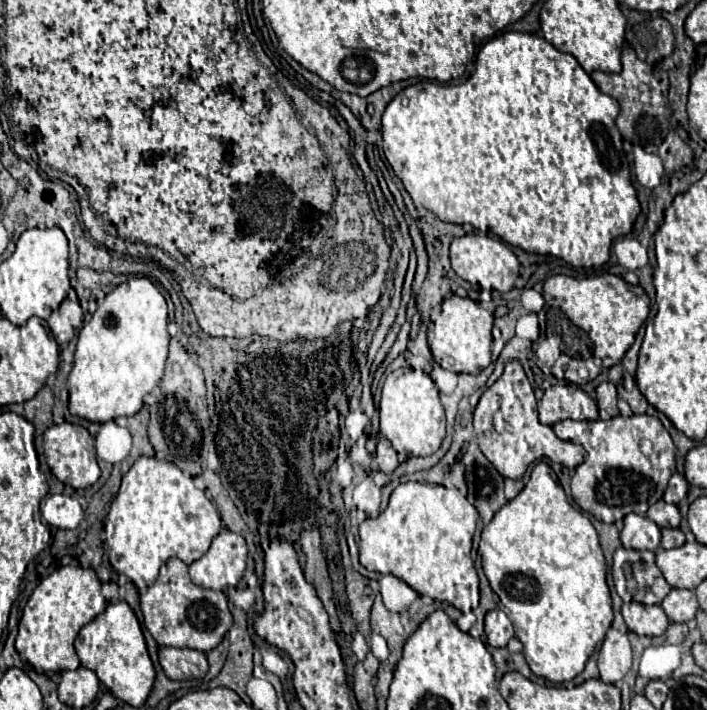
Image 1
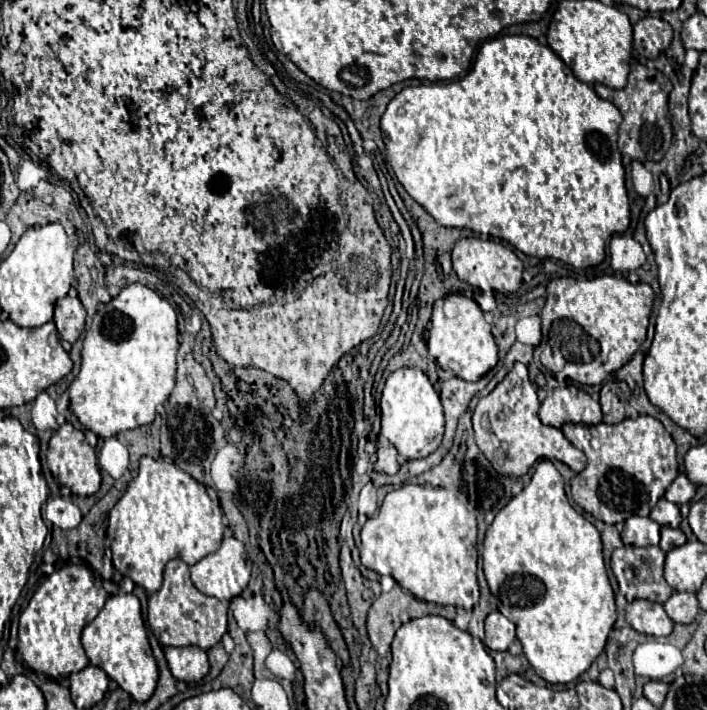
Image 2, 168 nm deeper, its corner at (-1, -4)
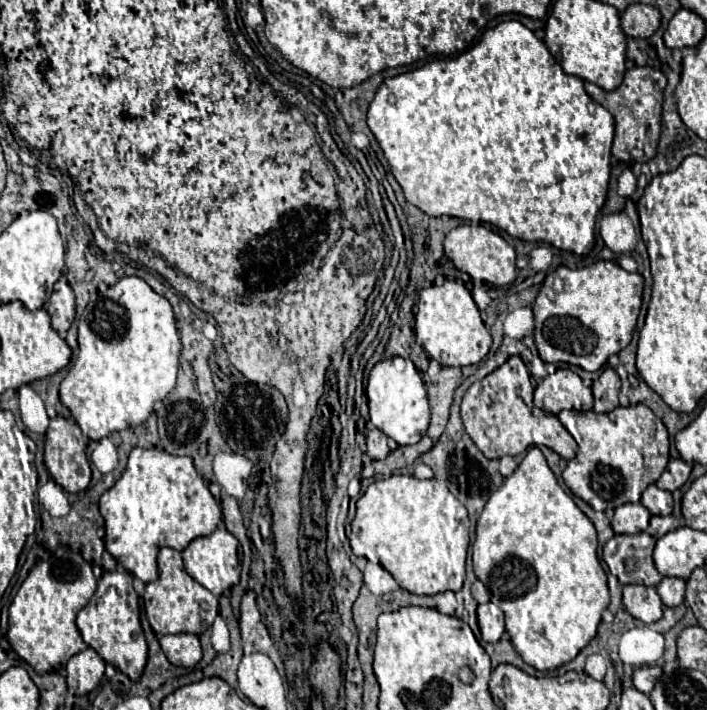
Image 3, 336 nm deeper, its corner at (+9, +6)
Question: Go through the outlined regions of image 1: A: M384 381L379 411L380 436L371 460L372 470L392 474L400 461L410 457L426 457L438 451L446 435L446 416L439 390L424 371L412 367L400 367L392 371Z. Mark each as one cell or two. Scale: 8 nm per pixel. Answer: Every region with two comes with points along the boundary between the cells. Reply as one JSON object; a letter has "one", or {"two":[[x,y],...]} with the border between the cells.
{"A":{"two":[[380,435],[389,442],[400,460]]}}

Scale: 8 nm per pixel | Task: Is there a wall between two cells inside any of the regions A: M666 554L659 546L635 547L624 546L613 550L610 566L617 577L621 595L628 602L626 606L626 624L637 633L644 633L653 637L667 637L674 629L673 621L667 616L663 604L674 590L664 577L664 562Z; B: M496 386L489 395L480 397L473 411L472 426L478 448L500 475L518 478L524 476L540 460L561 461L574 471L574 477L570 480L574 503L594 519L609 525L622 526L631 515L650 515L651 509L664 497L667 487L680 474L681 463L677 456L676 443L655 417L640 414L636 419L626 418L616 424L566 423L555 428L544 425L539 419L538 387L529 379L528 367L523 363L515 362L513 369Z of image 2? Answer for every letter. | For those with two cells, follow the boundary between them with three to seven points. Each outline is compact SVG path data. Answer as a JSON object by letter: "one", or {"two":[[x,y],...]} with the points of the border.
{"A":{"two":[[628,603],[636,598],[644,598],[662,604]]},"B":{"two":[[560,428],[562,434],[585,457],[585,465],[579,472],[574,474]]}}

